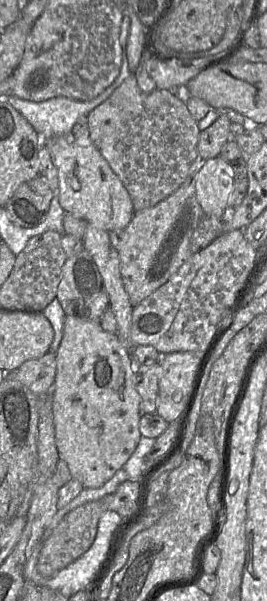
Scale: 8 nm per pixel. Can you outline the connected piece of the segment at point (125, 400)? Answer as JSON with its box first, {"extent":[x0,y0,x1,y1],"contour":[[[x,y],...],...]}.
{"extent":[51,316,141,488],"contour":[[[76,316],[64,318],[63,334],[56,354],[56,375],[51,404],[55,444],[59,459],[66,462],[72,478],[84,488],[100,488],[123,468],[140,439],[141,397],[135,389],[135,364],[117,334],[103,330],[100,321]]]}

